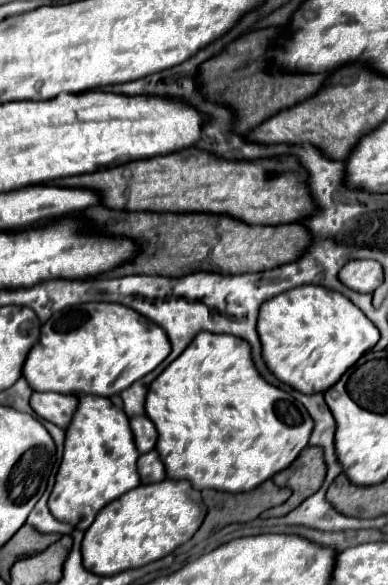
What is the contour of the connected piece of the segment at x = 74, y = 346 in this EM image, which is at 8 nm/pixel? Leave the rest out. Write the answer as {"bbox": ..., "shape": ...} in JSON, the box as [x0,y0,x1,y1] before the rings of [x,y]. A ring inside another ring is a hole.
{"bbox":[24,303,170,397],"shape":[[[82,303],[78,307],[54,313],[42,325],[40,341],[28,353],[24,363],[24,377],[34,391],[54,391],[66,395],[102,395],[110,397],[128,389],[134,381],[154,371],[170,355],[168,335],[160,327],[136,311],[118,303]]]}

